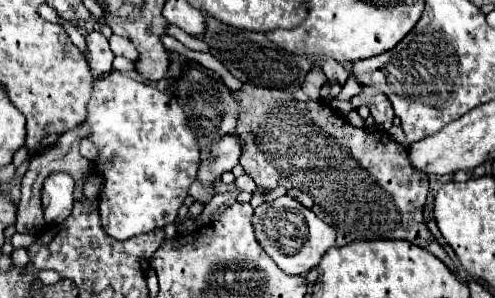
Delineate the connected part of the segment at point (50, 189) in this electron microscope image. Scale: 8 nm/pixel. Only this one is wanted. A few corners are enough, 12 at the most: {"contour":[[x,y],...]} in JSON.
{"contour":[[66,172],[44,180],[48,224],[64,222],[74,206],[74,180]]}

